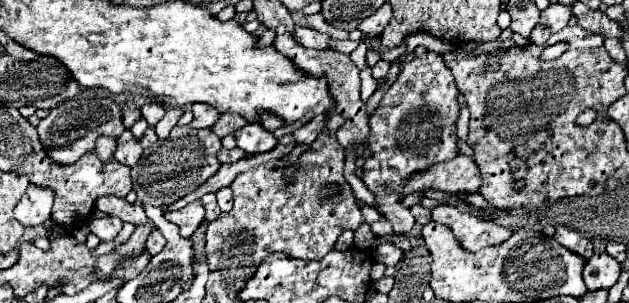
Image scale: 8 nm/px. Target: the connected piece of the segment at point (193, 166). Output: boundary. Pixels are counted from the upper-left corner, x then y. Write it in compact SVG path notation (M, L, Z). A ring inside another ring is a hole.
M190 125L174 127L168 139L144 149L138 165L132 167L134 191L138 193L138 201L142 205L166 207L178 201L178 197L192 193L220 169L220 161L216 159L216 151L220 149L222 139L212 129L192 129Z

